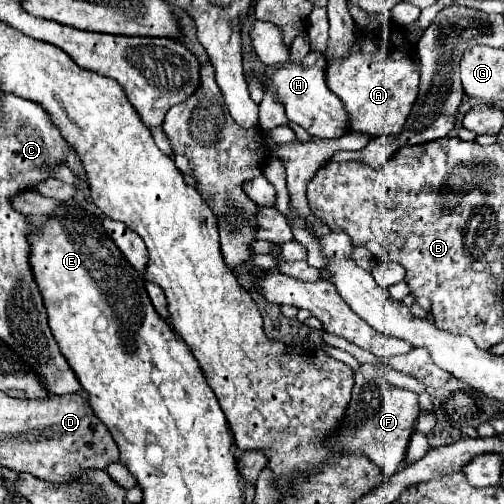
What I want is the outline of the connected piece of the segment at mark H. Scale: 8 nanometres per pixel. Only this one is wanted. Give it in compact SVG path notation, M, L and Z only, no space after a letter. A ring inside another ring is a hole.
M310 51L310 55L298 65L284 65L274 73L272 83L278 91L278 101L286 107L286 115L290 121L302 125L312 137L342 137L348 133L348 113L344 111L342 101L330 93L326 85L326 57L318 51Z

